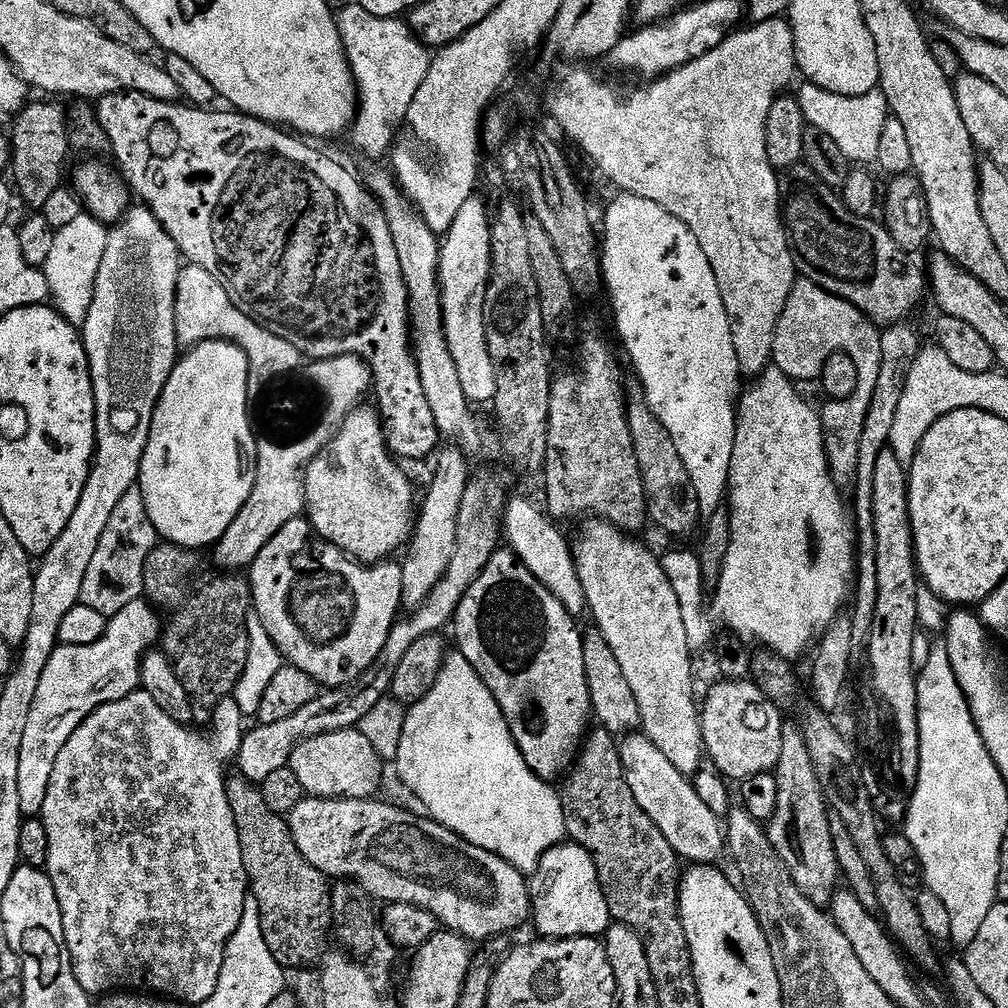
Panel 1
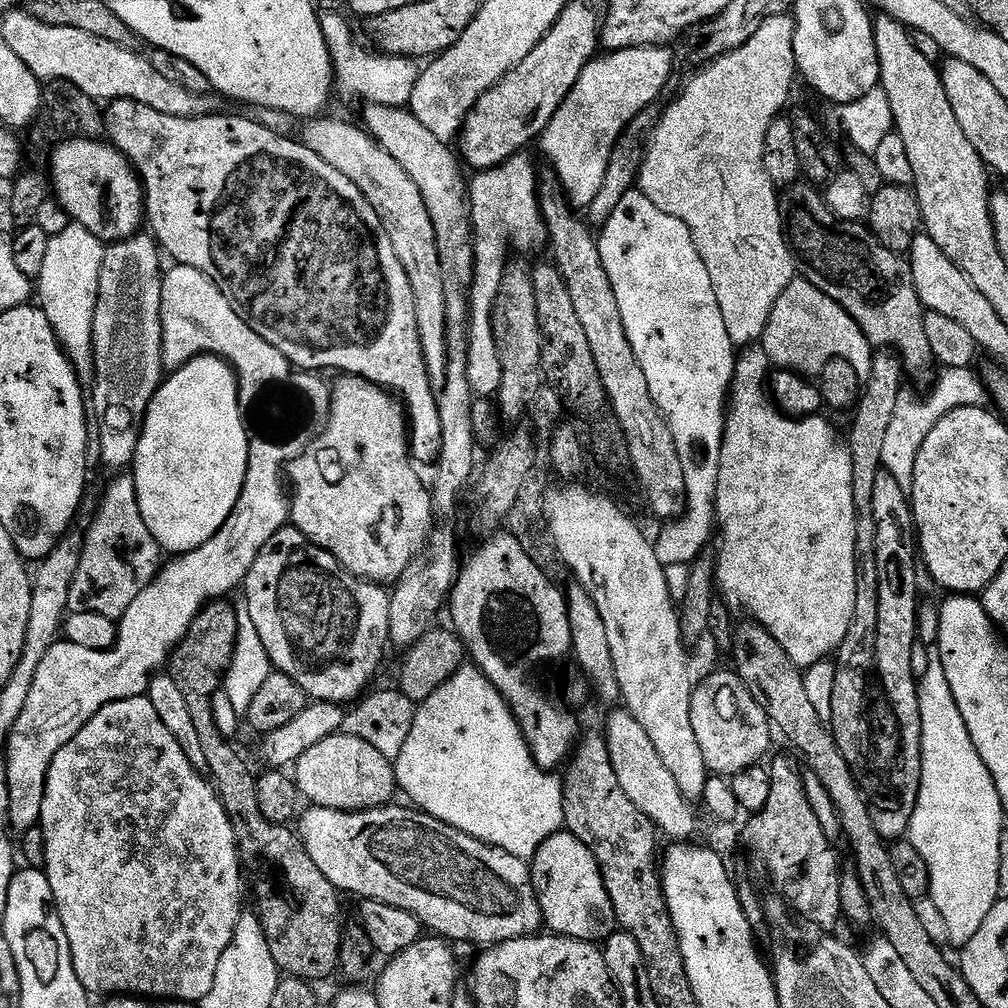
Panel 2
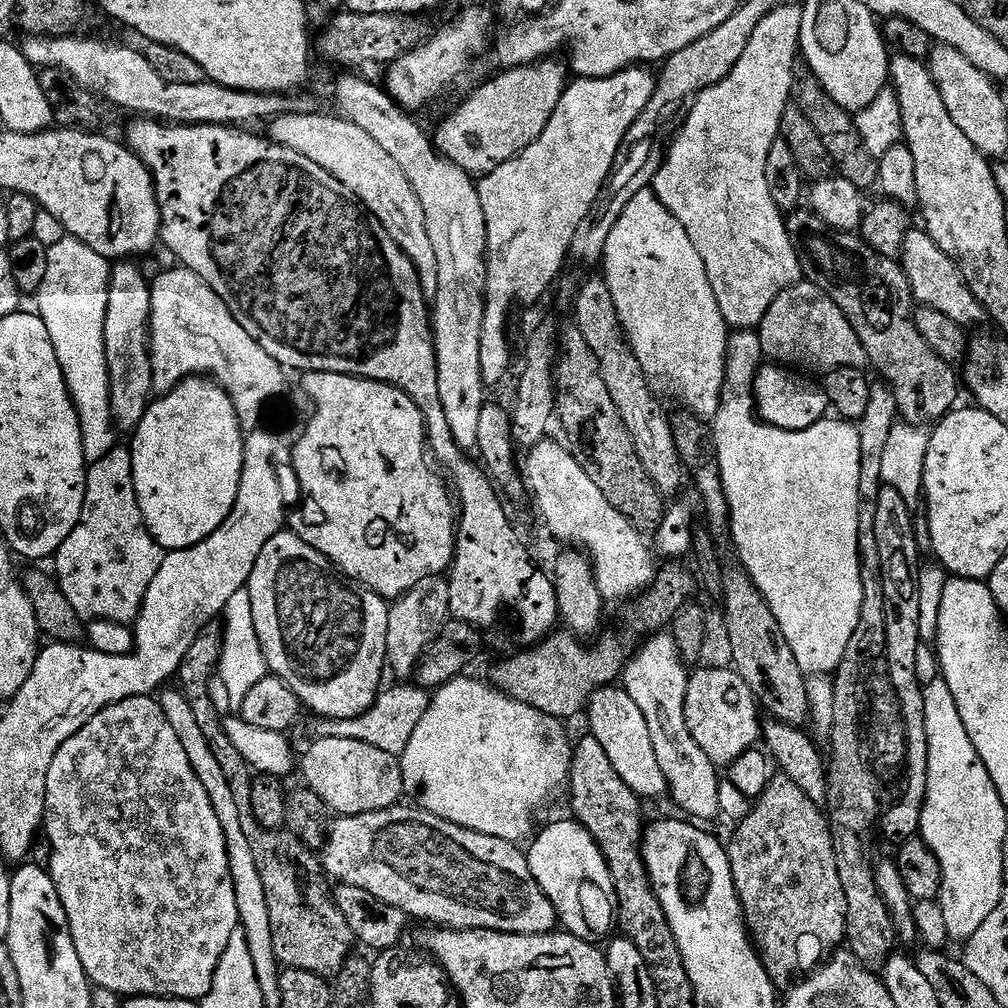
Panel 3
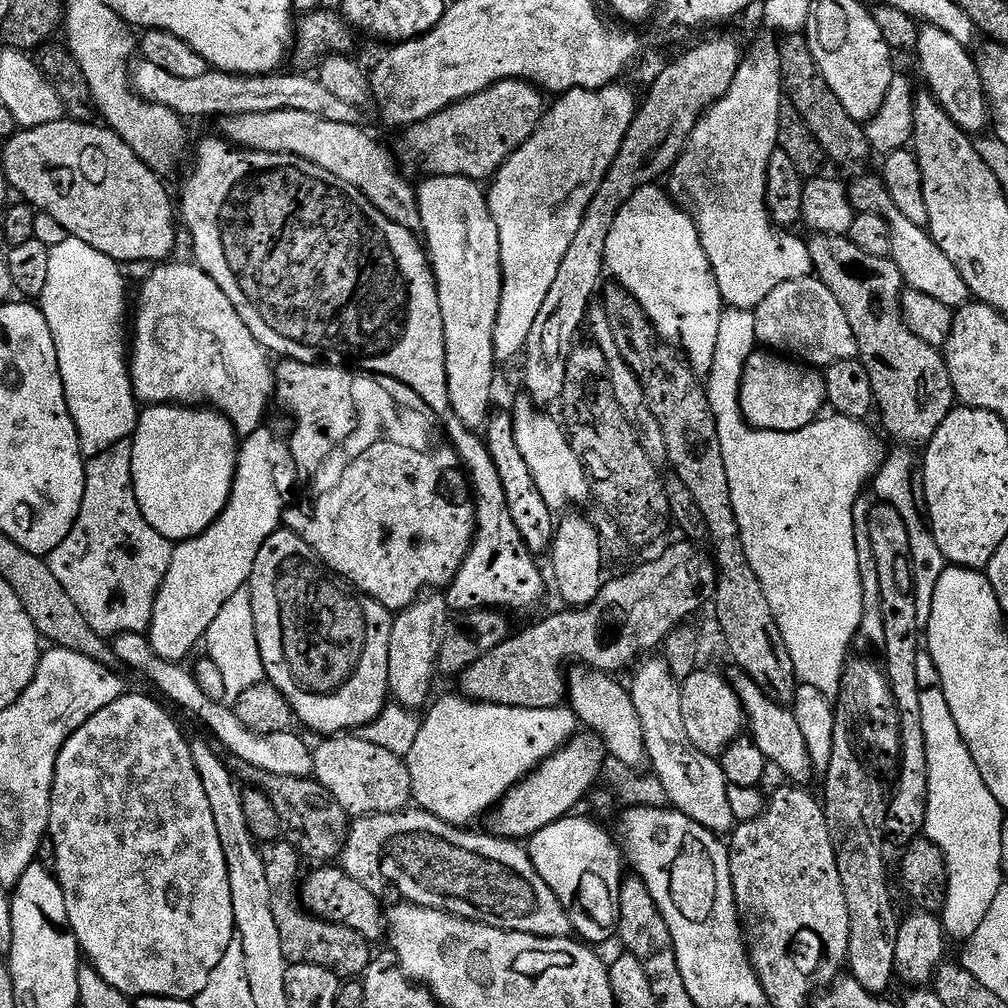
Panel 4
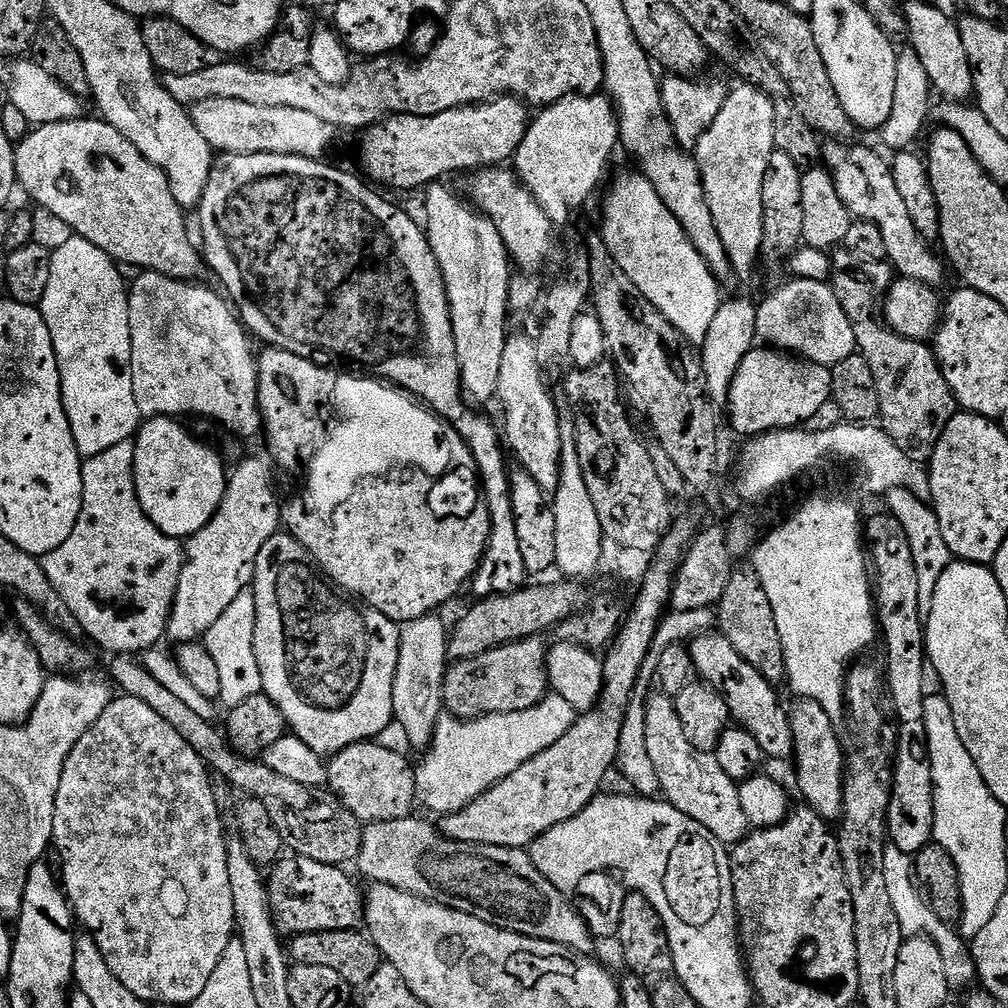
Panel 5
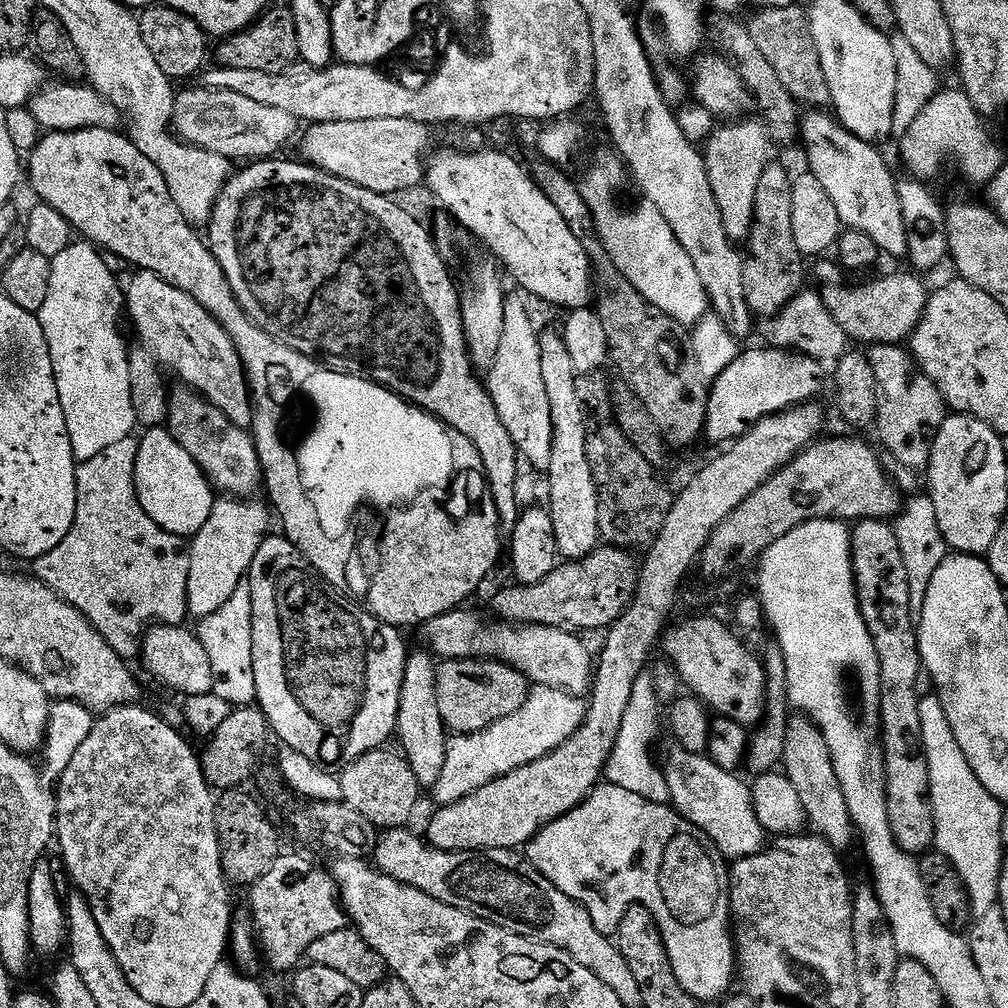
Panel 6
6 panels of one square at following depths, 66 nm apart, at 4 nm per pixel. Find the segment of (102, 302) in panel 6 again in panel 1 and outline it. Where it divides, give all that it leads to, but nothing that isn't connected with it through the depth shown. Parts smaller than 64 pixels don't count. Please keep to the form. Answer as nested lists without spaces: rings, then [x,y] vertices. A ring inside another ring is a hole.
[[[82,214],[74,222],[55,229],[54,246],[42,269],[48,283],[48,294],[57,312],[77,326],[83,325],[94,296],[94,278],[106,252],[109,229],[93,216]]]

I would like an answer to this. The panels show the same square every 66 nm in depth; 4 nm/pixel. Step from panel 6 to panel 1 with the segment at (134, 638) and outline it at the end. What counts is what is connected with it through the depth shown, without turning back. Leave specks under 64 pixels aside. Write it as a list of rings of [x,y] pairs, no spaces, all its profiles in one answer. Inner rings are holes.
[[[137,486],[122,494],[122,502],[114,509],[114,518],[106,526],[106,534],[102,534],[102,542],[98,542],[98,550],[94,550],[94,558],[86,569],[86,578],[82,581],[80,603],[90,606],[90,610],[98,610],[106,618],[126,610],[130,602],[144,596],[144,571],[146,558],[156,548],[158,537],[156,528],[150,522],[150,514],[146,514],[146,502],[142,498],[142,490]]]

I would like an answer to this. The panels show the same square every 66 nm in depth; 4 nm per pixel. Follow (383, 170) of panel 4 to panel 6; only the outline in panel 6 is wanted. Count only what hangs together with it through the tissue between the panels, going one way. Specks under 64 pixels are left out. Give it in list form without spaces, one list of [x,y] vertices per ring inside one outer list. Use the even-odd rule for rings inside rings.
[[[203,86],[188,88],[177,95],[172,122],[182,140],[224,156],[230,162],[255,162],[283,153],[280,151],[291,142],[292,135],[294,140],[298,127],[296,117],[286,110],[278,110],[278,106],[264,106],[262,102],[254,102],[254,98],[230,90]]]

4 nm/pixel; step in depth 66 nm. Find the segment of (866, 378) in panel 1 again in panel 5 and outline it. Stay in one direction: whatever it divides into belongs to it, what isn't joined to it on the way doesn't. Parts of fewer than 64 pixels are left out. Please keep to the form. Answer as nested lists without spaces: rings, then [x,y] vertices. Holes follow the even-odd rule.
[[[789,279],[789,284],[784,284],[777,290],[776,296],[769,298],[765,304],[756,304],[756,335],[765,345],[776,350],[783,350],[793,357],[800,357],[810,363],[831,366],[838,361],[857,355],[856,339],[852,319],[842,310],[838,298],[832,292],[831,283],[822,280]]]

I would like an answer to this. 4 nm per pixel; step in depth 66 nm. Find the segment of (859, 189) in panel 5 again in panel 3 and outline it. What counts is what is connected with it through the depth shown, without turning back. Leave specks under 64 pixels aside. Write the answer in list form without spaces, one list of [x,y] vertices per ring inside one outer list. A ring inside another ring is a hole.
[[[909,231],[902,257],[902,267],[904,273],[908,275],[915,303],[938,310],[938,314],[946,318],[954,318],[954,322],[965,326],[985,323],[984,307],[978,302],[978,298],[974,298],[955,260],[952,260],[932,241],[927,231],[919,231]]]

